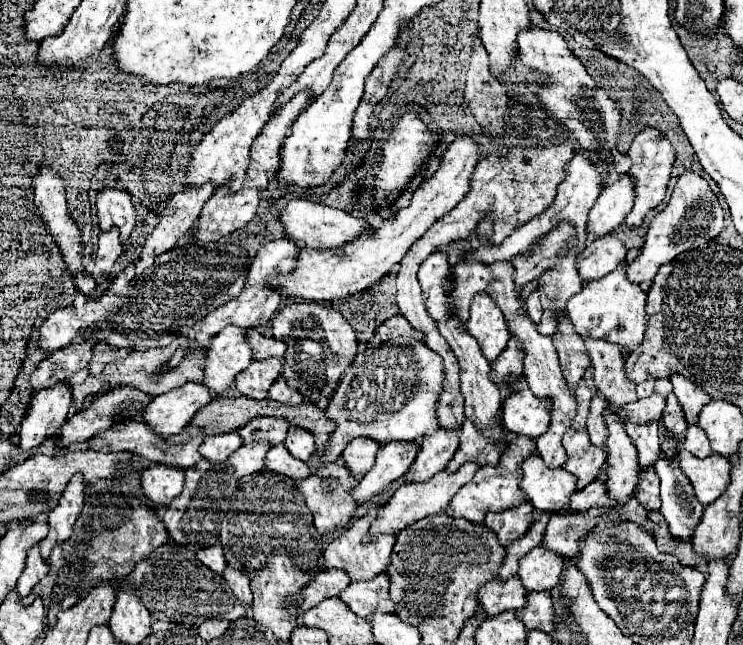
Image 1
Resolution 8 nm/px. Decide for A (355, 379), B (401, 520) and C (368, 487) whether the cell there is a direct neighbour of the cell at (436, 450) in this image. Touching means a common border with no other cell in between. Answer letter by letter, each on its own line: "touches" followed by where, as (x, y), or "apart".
A: touches (432, 432)
B: touches (427, 478)
C: touches (412, 463)

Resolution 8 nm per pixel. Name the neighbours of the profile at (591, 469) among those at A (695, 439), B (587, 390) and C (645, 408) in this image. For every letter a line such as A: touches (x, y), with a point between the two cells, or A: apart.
A: apart
B: touches (577, 430)
C: apart

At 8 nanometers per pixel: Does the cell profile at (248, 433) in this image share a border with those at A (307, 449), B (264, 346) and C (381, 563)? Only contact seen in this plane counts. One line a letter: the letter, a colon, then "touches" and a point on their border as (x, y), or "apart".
A: touches (286, 434)
B: apart
C: apart

